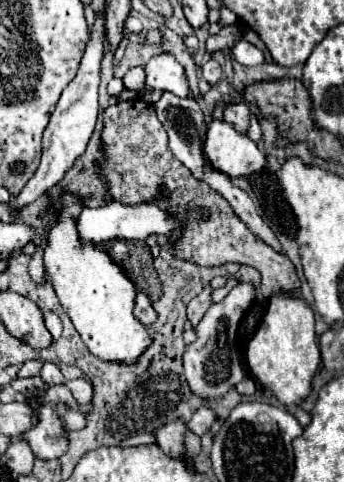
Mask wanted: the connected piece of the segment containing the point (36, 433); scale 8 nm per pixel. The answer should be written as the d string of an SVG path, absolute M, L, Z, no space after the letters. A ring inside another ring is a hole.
M29 395L25 399L27 405L37 413L37 423L31 425L31 429L27 429L25 433L21 433L19 439L29 443L35 457L43 461L57 459L67 445L67 427L61 419L69 411L67 403L41 401L39 395Z

